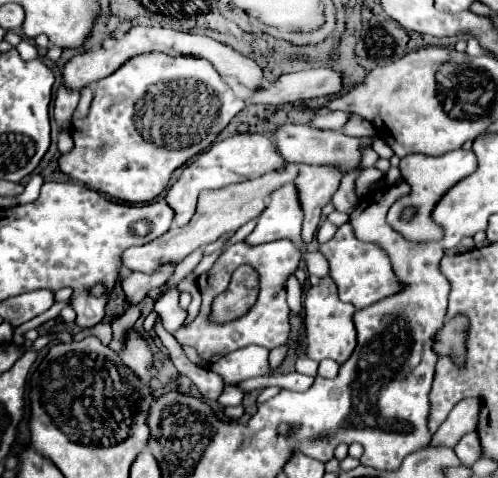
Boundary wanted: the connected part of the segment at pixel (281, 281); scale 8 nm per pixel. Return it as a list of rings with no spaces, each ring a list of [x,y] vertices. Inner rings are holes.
[[[277,240],[277,242],[269,242],[265,246],[255,246],[255,248],[245,246],[243,242],[233,244],[231,248],[227,248],[217,258],[213,268],[207,272],[207,278],[205,278],[205,274],[201,274],[197,278],[197,286],[199,286],[201,296],[203,296],[201,312],[189,326],[181,326],[173,336],[177,338],[179,344],[193,346],[201,358],[211,360],[211,362],[217,360],[223,352],[233,352],[233,350],[243,348],[247,344],[261,344],[269,350],[279,346],[279,344],[285,344],[289,340],[289,306],[287,306],[287,300],[285,300],[285,294],[287,294],[285,292],[285,282],[297,270],[299,260],[301,260],[301,252],[291,240]],[[241,264],[249,264],[259,274],[261,288],[259,288],[257,302],[241,318],[235,318],[231,322],[223,322],[223,324],[211,322],[209,316],[211,316],[213,298],[229,286],[229,276]]]

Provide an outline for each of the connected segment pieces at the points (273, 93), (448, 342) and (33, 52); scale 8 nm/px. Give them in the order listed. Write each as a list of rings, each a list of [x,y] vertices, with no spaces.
[[[309,68],[295,74],[283,74],[277,82],[255,92],[255,104],[287,104],[319,96],[335,96],[343,90],[343,74],[331,68]]]
[[[455,316],[451,320],[445,320],[445,326],[433,336],[433,350],[437,356],[449,356],[453,362],[465,362],[465,332],[467,332],[469,320],[465,316]]]
[[[23,40],[19,46],[17,46],[17,52],[23,60],[35,60],[39,56],[39,50],[37,46],[31,42],[31,40]]]

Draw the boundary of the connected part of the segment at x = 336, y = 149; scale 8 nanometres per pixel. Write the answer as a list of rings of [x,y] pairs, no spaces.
[[[287,124],[277,128],[273,142],[277,150],[283,154],[287,162],[295,164],[311,164],[311,166],[335,166],[341,172],[351,172],[359,168],[361,162],[361,150],[369,148],[373,144],[375,136],[367,138],[353,138],[343,132],[335,130],[319,130],[315,126],[297,126],[297,124]]]

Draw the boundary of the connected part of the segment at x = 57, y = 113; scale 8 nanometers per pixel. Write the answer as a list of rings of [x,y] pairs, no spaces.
[[[65,86],[59,88],[57,98],[55,98],[53,116],[55,116],[57,124],[61,126],[61,130],[65,130],[65,132],[69,132],[69,126],[73,122],[73,112],[77,108],[77,102],[79,102],[79,94],[77,92],[65,90]]]

